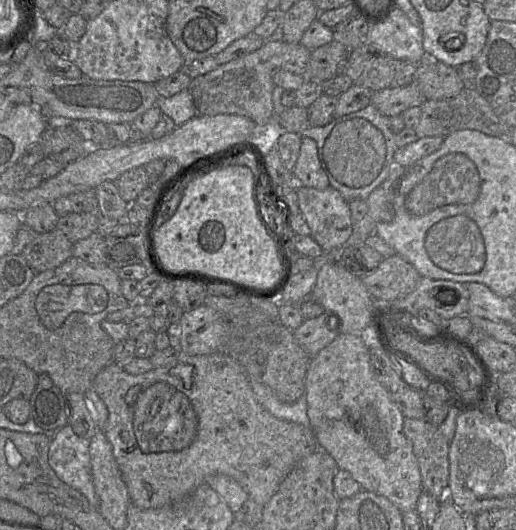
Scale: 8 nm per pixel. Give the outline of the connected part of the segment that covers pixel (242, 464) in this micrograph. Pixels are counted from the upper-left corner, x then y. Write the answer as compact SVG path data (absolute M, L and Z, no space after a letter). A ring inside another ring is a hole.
M180 353L175 364L154 367L143 374L131 374L125 371L121 364L112 361L95 376L92 389L107 406L108 421L104 428L104 433L113 447L114 458L121 472L122 479L127 486L130 503L141 509L155 509L177 502L191 494L213 474L224 474L233 478L247 492L250 499L265 506L296 464L302 458L316 452L319 448L311 426L306 427L298 423L279 419L259 403L243 367L235 359L224 353L200 355Z

